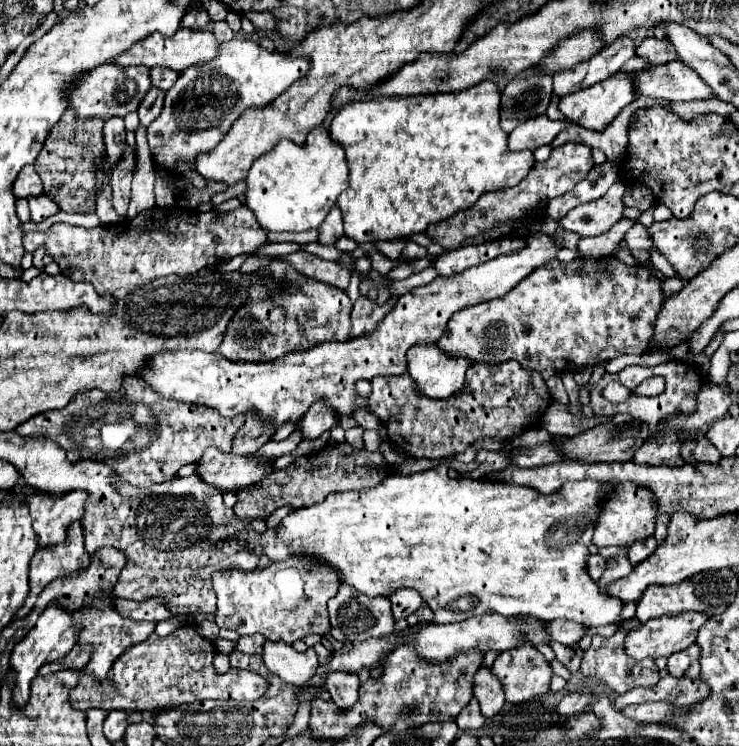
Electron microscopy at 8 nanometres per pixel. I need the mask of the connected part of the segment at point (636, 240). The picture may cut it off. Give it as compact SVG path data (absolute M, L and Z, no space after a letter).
M635 223L627 235L625 235L625 241L631 249L645 249L645 251L651 251L653 249L653 241L649 241L649 229L641 223Z

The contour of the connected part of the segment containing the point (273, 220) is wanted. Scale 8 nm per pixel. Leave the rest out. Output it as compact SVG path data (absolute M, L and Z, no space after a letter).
M325 123L309 133L305 145L281 141L275 149L259 157L247 175L245 205L255 213L265 231L307 231L317 229L329 209L337 203L339 193L347 187L345 149L331 141Z

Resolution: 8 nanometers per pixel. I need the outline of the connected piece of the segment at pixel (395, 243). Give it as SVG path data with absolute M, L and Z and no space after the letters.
M394 239L392 241L377 241L375 247L377 251L384 254L387 258L392 261L398 260L403 248L407 243L407 239Z

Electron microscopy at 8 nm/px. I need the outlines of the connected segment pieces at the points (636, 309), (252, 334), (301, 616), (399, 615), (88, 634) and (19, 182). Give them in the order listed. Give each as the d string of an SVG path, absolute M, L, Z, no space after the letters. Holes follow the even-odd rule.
M575 257L571 263L561 263L559 259L555 261L549 261L549 265L545 265L545 269L535 269L529 277L525 277L525 281L521 281L517 287L513 287L505 297L501 299L491 299L491 301L483 301L483 303L477 303L477 305L471 305L469 309L461 309L457 311L451 321L447 323L447 329L445 333L441 335L441 341L437 343L445 353L449 355L463 355L467 359L471 359L473 363L503 363L503 361L509 361L509 359L515 359L521 363L523 369L535 369L535 371L543 371L543 369L557 369L557 371L575 371L575 367L595 367L595 365L601 365L613 357L619 357L619 355L625 355L625 353L637 353L641 355L649 343L649 337L653 337L653 323L655 323L655 317L663 305L663 281L653 275L649 269L645 267L631 267L631 265L625 265L623 261L619 261L617 257ZM495 335L499 335L499 343L495 341Z
M271 259L267 267L259 269L259 277L271 277L271 279L285 279L283 287L279 289L269 301L263 301L259 305L253 305L253 301L247 301L237 309L233 315L233 321L229 321L229 329L225 331L223 343L219 345L217 353L231 361L273 361L277 357L283 357L293 351L305 351L317 343L325 341L347 341L349 329L351 329L351 299L345 291L321 283L317 279L305 277L297 273L293 267L287 267L289 263L283 259Z
M289 557L289 561L269 563L265 569L219 569L211 583L217 593L215 623L219 627L233 629L239 635L261 633L269 641L293 643L311 633L327 635L331 631L327 601L337 593L341 577L325 565L317 565L313 557Z
M397 589L397 593L393 593L391 599L391 605L393 605L393 617L395 619L405 619L407 615L415 613L423 601L421 601L421 595L417 591L411 591L411 589Z
M97 597L97 601L93 601L93 605L81 615L83 629L79 633L77 643L91 643L93 645L91 661L83 667L83 673L89 673L97 679L103 679L107 675L113 661L121 653L125 653L131 645L145 641L155 631L155 623L137 623L135 619L121 617L121 613L115 609L113 601L115 601L115 597L109 597L109 601L101 601L101 597Z
M25 165L25 169L21 169L21 173L17 175L17 179L13 183L13 193L15 193L15 197L29 197L29 195L43 193L41 177L35 173L33 165Z

